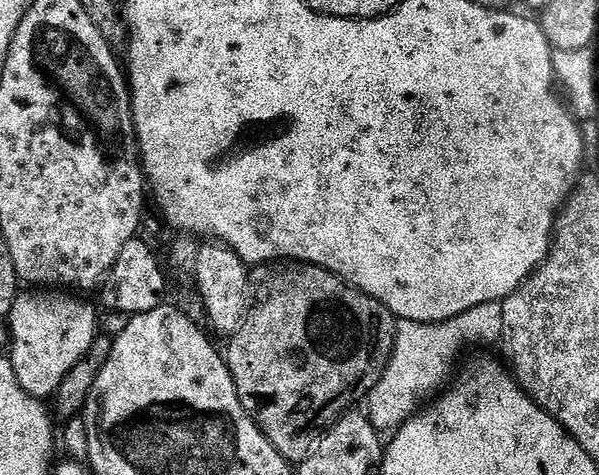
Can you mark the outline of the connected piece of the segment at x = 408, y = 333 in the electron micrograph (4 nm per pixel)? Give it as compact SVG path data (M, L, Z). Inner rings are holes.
M488 303L440 324L411 323L408 319L402 319L397 321L396 326L390 360L380 382L369 392L376 398L376 402L368 415L380 432L395 431L417 415L418 406L422 403L425 405L429 396L449 380L468 340L480 338L486 342L493 336L495 339L495 336L501 333L501 311L497 304ZM394 402L397 403L395 408Z

